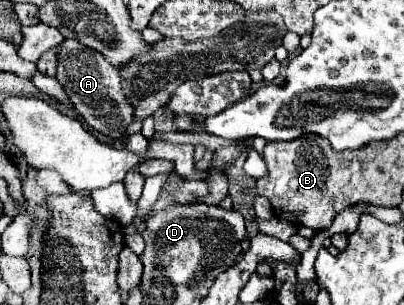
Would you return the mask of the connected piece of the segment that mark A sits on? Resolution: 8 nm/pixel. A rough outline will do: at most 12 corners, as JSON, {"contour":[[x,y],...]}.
{"contour":[[65,39],[55,77],[93,131],[117,141],[133,119],[119,71]]}

